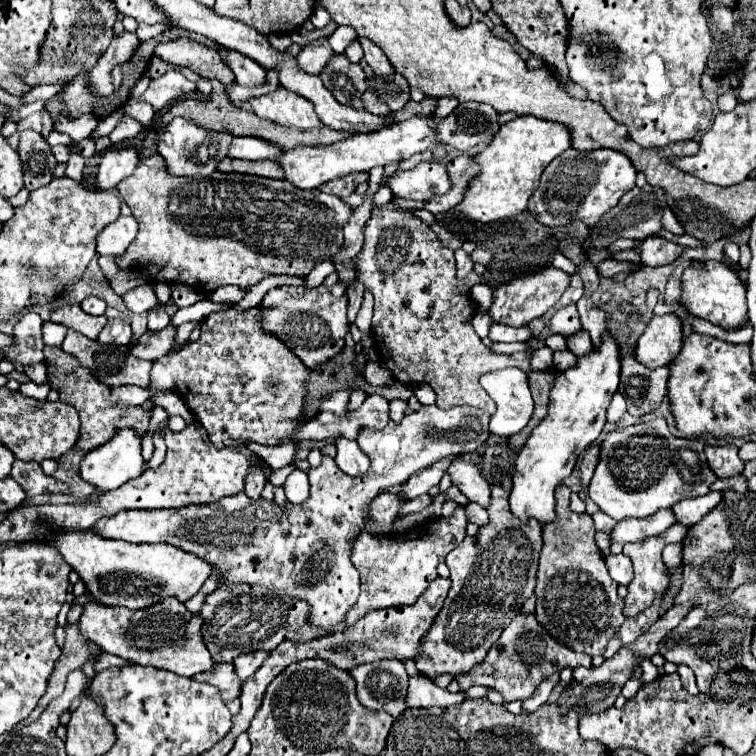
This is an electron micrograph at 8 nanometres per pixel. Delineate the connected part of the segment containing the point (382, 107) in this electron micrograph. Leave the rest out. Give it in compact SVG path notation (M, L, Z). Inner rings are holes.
M368 89L368 91L362 95L362 101L364 101L364 105L366 105L366 109L368 109L370 113L374 113L374 115L390 115L388 105L382 103L372 89Z

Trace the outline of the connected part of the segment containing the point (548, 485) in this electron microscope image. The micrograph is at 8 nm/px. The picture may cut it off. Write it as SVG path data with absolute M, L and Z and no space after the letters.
M610 331L602 337L602 347L592 347L588 355L576 357L574 367L558 373L550 391L548 415L534 427L526 445L520 449L512 473L510 509L522 523L536 519L540 525L548 525L556 521L554 489L572 473L578 455L600 437L606 425L606 409L618 391L618 383L620 343Z

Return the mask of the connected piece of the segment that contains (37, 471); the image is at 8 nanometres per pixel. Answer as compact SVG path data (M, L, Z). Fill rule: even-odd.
M18 459L12 465L12 479L28 493L28 497L34 497L40 493L58 493L68 489L66 483L60 483L54 477L44 475L38 463L26 463Z

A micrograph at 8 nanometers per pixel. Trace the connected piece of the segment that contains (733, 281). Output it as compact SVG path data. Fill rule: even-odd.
M702 261L704 271L698 267L692 267L692 263L682 273L682 295L678 303L694 317L702 317L714 325L720 325L724 329L738 329L748 321L746 313L746 299L744 291L746 287L738 279L738 275L722 261Z

